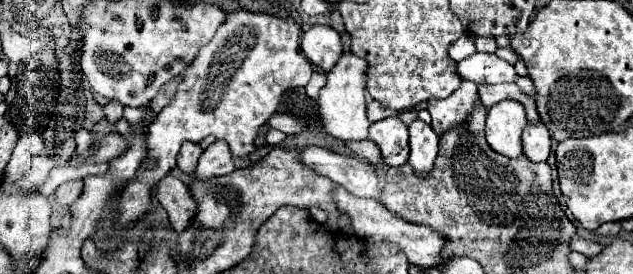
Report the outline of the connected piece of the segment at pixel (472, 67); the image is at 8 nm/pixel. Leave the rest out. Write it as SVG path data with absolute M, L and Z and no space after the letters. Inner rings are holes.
M474 53L462 61L456 63L456 71L462 79L472 81L476 85L492 85L492 83L518 83L524 93L530 93L534 97L534 87L528 77L518 77L514 71L514 65L508 61L496 57L496 55L484 55Z

